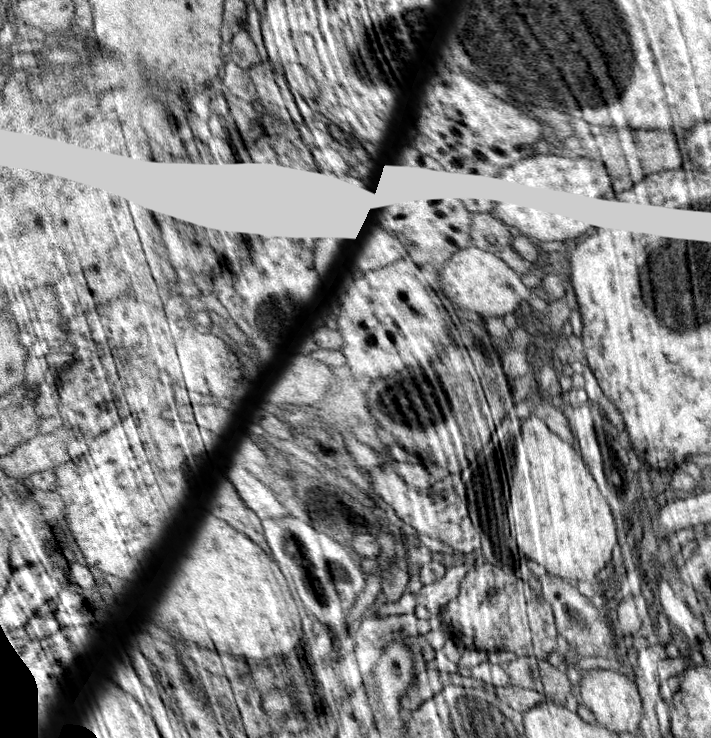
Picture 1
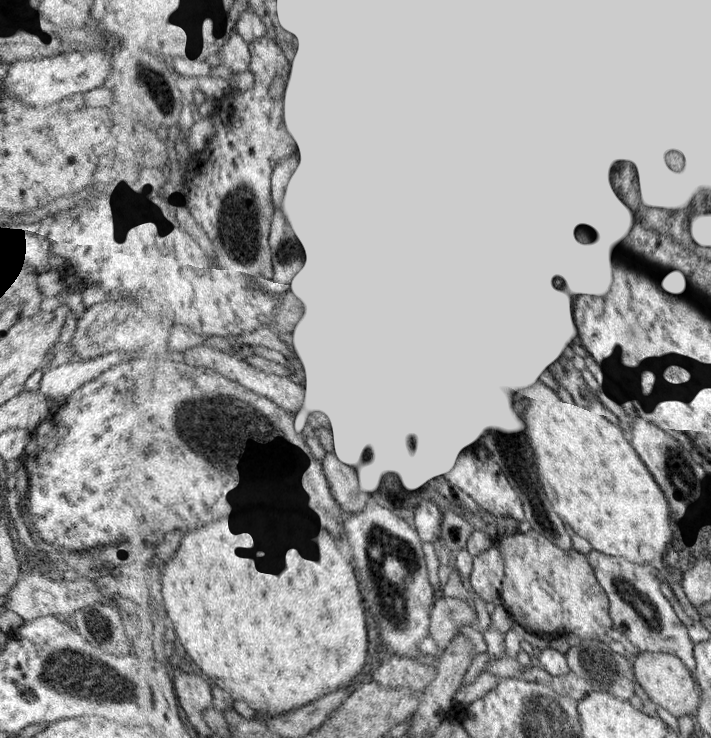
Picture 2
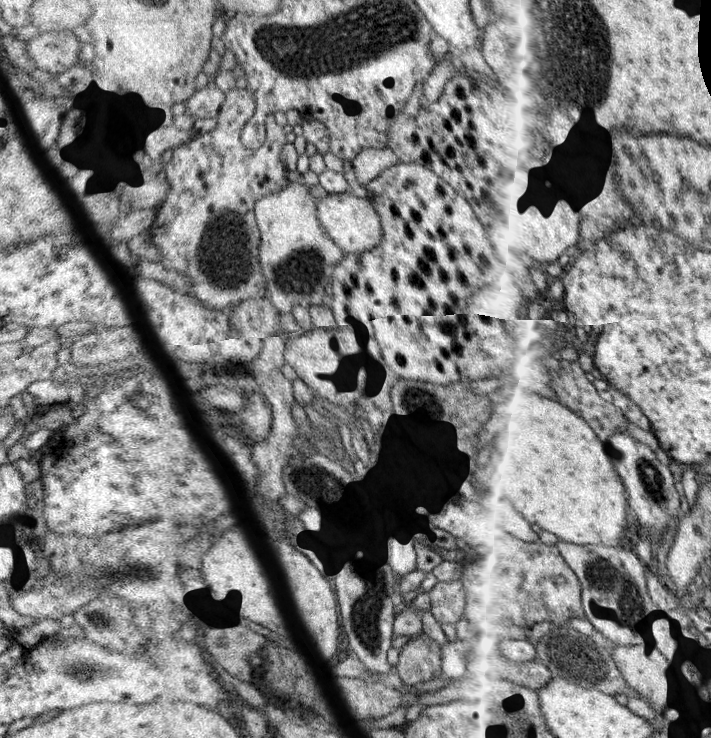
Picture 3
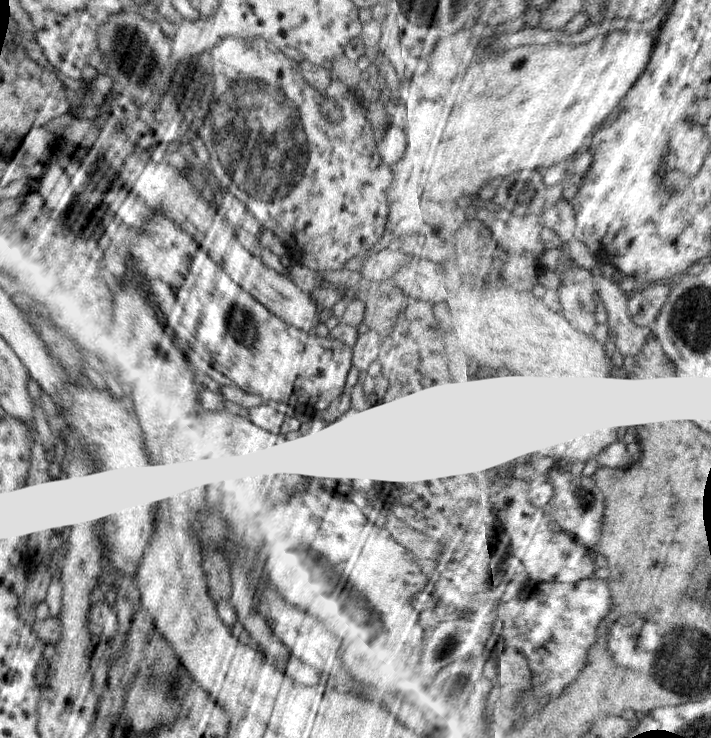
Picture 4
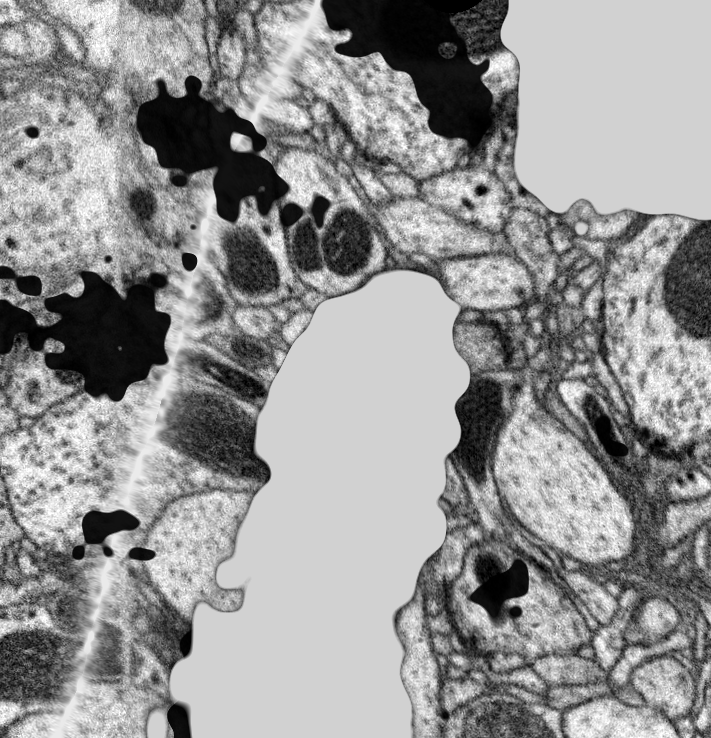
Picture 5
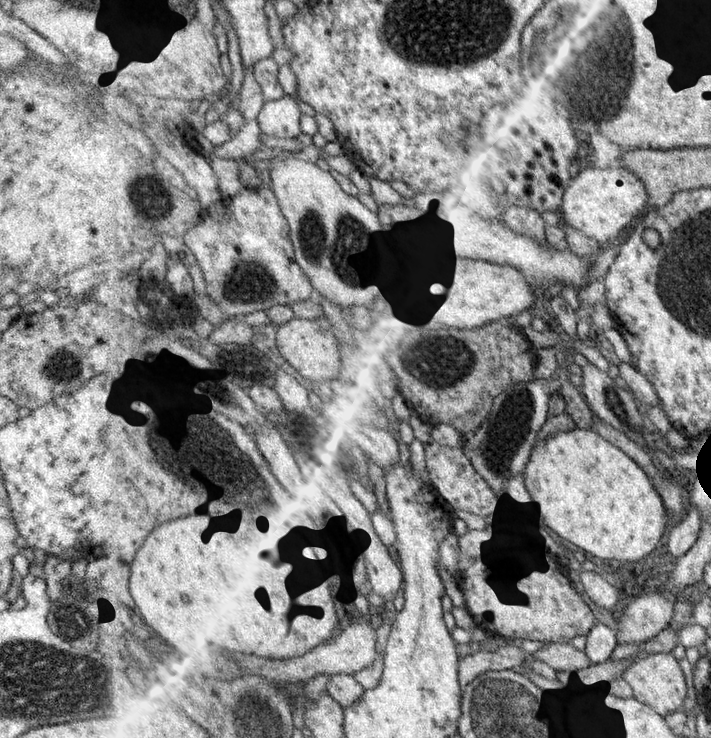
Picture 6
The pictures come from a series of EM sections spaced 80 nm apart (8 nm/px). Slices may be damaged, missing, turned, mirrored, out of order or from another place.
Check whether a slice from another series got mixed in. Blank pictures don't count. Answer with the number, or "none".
4

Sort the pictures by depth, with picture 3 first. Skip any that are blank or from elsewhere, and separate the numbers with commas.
3, 2, 1, 5, 6

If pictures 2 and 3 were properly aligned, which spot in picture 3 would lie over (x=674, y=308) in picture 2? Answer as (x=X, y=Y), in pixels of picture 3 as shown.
(x=705, y=340)

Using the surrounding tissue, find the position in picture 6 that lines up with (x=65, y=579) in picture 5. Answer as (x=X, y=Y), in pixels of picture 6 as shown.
(x=62, y=585)

